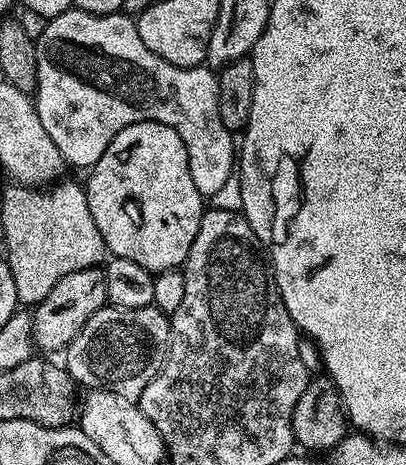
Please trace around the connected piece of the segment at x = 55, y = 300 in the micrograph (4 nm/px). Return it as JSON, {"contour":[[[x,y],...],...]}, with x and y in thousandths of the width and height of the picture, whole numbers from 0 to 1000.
{"contour":[[[251,576],[180,583],[180,591],[160,591],[160,600],[150,600],[140,617],[131,617],[131,626],[121,626],[121,634],[111,634],[111,643],[84,658],[76,686],[76,731],[84,748],[108,751],[96,755],[116,763],[135,763],[126,759],[143,751],[145,757],[163,753],[200,712],[200,703],[209,703],[214,688],[264,654],[264,589]]]}

